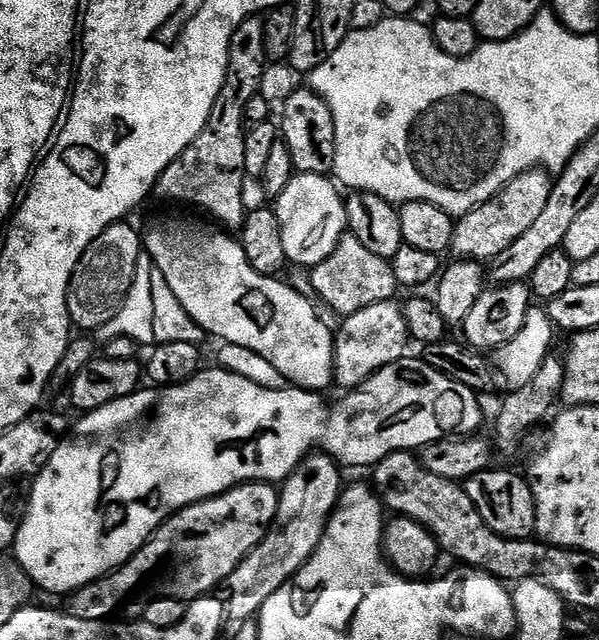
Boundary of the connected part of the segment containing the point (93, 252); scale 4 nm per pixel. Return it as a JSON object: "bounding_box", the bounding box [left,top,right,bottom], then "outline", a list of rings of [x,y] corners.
{"bounding_box":[67,223,141,331],"outline":[[[128,223],[110,225],[81,255],[67,288],[67,310],[72,326],[79,331],[94,331],[109,323],[125,303],[137,259],[141,255],[141,233]]]}

